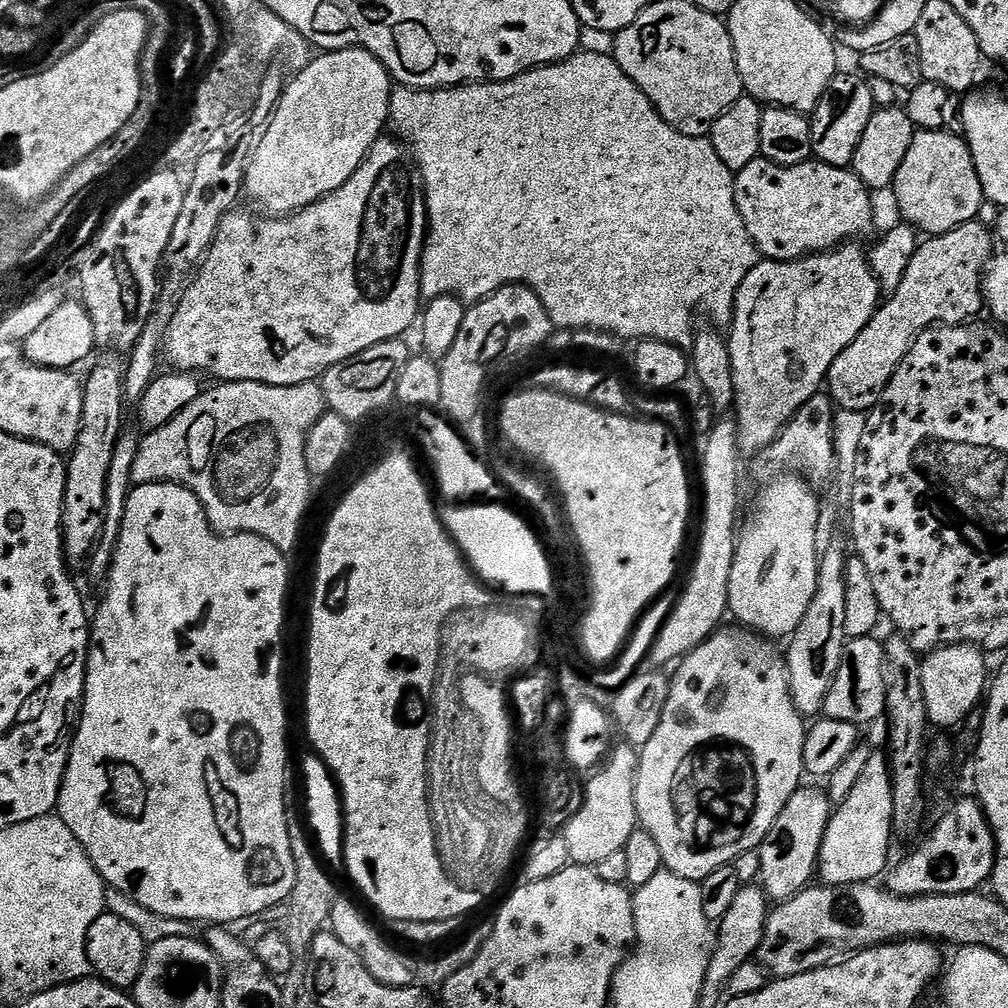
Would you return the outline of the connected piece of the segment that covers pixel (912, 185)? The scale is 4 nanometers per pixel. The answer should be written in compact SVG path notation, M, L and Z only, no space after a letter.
M917 131L891 186L891 191L896 192L896 204L903 219L928 236L946 234L977 219L980 207L986 202L965 137L955 136L950 131Z

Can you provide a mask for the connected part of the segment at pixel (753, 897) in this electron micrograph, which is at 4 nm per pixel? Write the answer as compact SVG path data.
M741 887L740 893L734 898L733 905L726 911L725 916L718 921L718 927L714 932L714 947L710 958L710 966L706 970L704 991L702 993L705 1001L718 999L720 992L722 996L728 979L740 966L755 957L764 937L769 911L770 901L763 887Z

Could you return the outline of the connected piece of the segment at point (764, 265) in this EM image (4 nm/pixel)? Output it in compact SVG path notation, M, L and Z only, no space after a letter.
M849 242L827 252L802 256L799 260L769 260L764 258L754 266L754 270L750 270L750 274L746 274L746 278L742 278L742 286L738 286L736 305L730 325L732 333L727 333L726 336L730 350L730 362L734 370L734 394L736 395L734 419L738 426L741 457L759 457L779 438L781 430L795 418L798 410L802 410L802 406L806 406L806 402L810 402L810 398L814 398L825 387L830 366L834 366L834 358L838 358L838 354L842 354L842 350L846 350L846 346L850 346L850 342L854 342L854 338L858 338L858 334L862 334L862 330L868 325L877 308L880 307L882 303L880 282L872 273L869 253L865 249L860 249L858 245L859 243Z

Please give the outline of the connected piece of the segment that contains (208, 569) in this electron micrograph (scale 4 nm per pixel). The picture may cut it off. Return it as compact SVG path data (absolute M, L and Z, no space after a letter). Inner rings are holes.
M138 484L133 487L126 502L126 514L122 518L119 544L112 559L112 569L106 577L108 589L104 592L104 601L100 609L94 612L90 624L90 643L88 646L88 673L84 679L84 708L80 711L80 723L76 725L76 735L72 738L72 749L68 759L68 769L64 775L64 784L60 787L58 815L66 826L78 838L78 842L86 850L90 862L98 870L105 885L109 889L117 888L124 896L132 896L136 904L141 904L148 912L156 916L165 916L168 920L205 920L208 926L232 926L235 920L251 921L260 918L263 912L271 910L291 897L296 881L296 863L290 846L290 830L288 829L288 807L286 806L286 786L289 784L290 767L288 768L288 721L289 710L280 712L280 600L284 600L284 564L289 560L285 553L276 549L266 538L248 533L240 535L240 540L216 540L212 532L208 532L208 515L204 503L180 484Z

